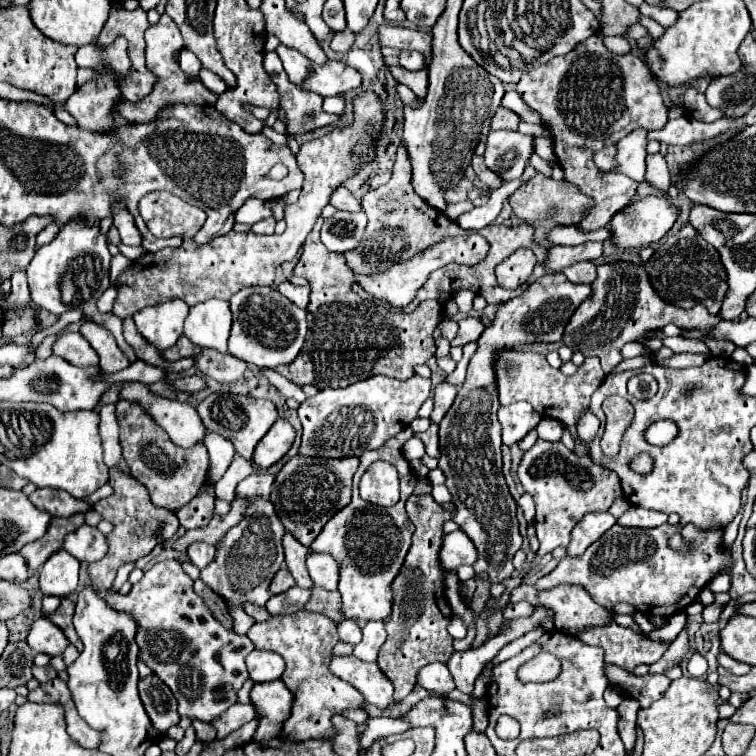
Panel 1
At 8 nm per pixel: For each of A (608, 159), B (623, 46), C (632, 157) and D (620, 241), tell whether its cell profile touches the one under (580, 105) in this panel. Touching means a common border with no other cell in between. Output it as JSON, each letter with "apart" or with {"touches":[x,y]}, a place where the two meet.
{"A":{"touches":[596,165]},"B":{"touches":[611,51]},"C":{"touches":[625,174]},"D":{"touches":[619,211]}}

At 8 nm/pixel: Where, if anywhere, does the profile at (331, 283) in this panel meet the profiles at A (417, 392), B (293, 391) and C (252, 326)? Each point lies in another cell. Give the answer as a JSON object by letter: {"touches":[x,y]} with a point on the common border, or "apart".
{"A":{"touches":[366,378]},"B":{"touches":[286,378]},"C":{"touches":[302,344]}}

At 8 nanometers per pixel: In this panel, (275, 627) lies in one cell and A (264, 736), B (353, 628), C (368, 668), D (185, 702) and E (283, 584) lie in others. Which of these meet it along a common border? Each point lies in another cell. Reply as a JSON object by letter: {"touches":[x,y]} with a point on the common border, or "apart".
{"A":{"touches":[291,705]},"B":{"touches":[337,633]},"C":{"touches":[345,680]},"D":{"touches":[251,641]},"E":"apart"}

